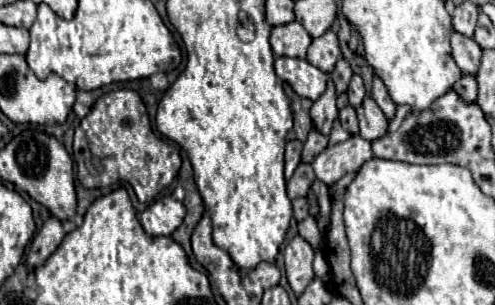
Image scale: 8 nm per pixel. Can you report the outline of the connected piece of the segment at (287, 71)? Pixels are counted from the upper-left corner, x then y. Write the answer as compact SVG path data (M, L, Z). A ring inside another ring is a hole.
M277 57L275 59L275 73L279 79L287 81L293 91L301 97L315 101L327 83L327 75L299 57Z

